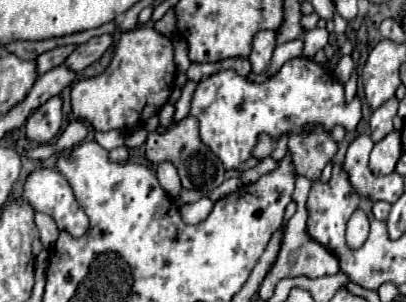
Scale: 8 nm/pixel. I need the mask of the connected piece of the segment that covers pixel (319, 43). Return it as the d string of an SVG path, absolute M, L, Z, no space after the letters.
M317 27L315 28L315 31L309 31L309 33L305 33L303 37L303 56L313 59L315 54L325 47L325 45L328 43L328 40L329 34L326 28Z

